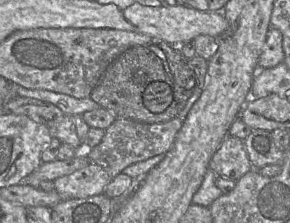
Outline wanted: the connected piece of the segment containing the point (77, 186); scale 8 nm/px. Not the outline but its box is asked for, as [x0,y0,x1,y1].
[54,163,111,199]

